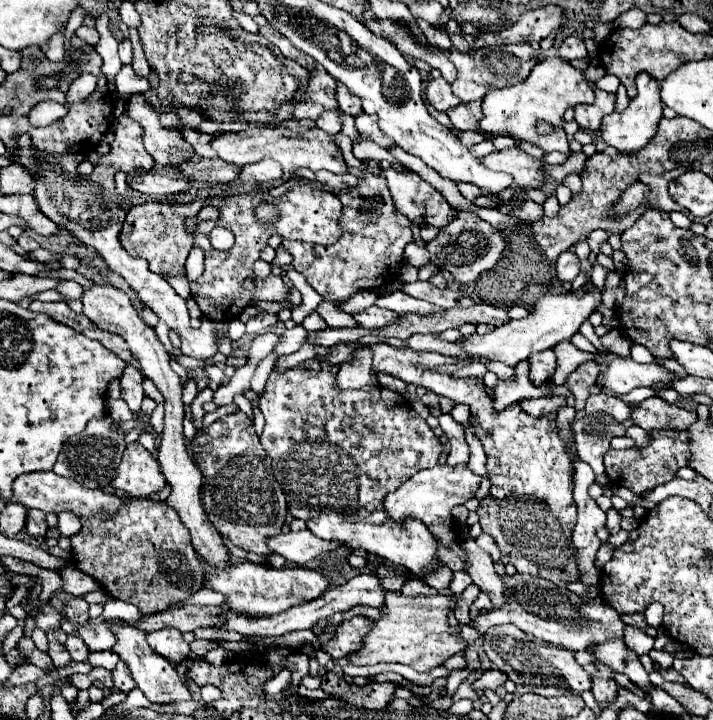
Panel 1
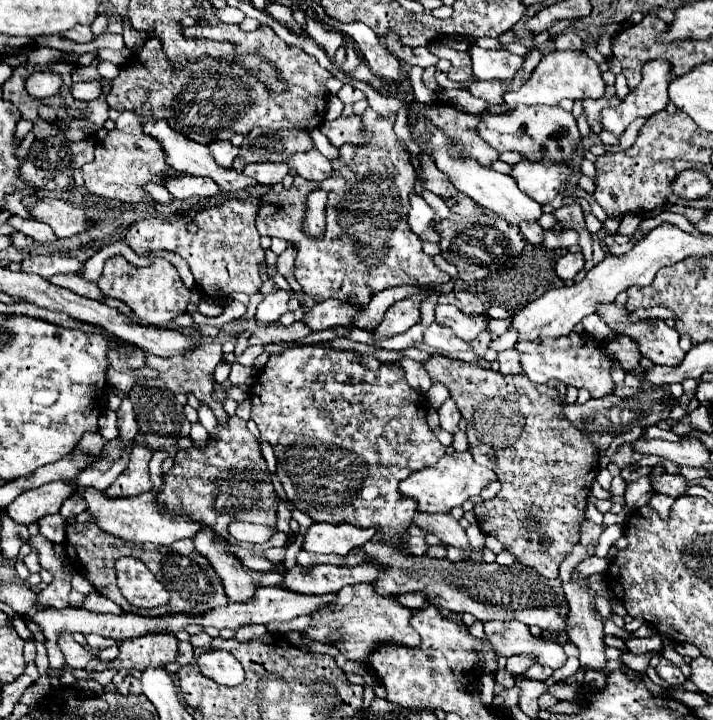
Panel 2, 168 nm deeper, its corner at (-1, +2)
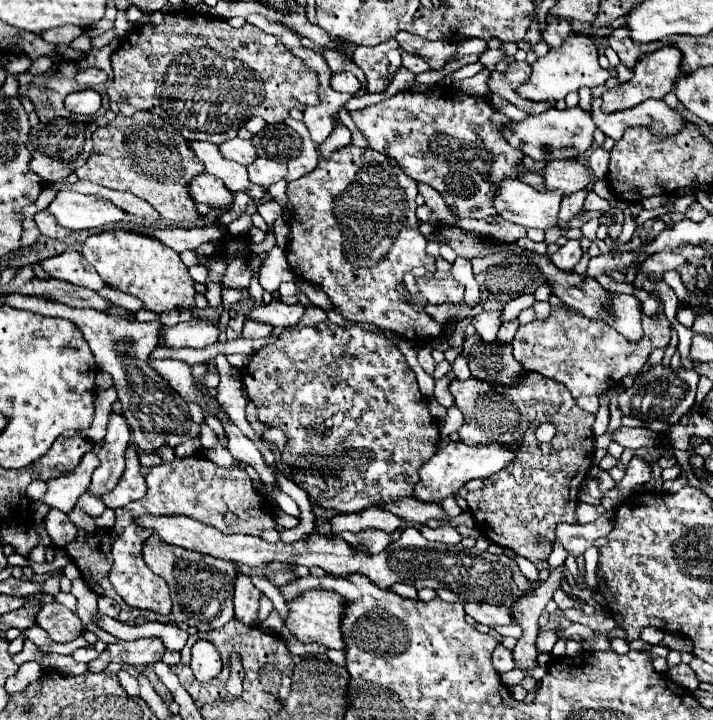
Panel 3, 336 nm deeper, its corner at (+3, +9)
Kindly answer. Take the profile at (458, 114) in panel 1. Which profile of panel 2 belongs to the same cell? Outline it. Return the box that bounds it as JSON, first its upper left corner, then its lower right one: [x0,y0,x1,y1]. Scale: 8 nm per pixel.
[477,106,579,162]

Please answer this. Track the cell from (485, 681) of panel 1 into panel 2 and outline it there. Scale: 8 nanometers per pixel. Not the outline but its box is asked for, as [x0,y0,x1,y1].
[507,654,533,676]

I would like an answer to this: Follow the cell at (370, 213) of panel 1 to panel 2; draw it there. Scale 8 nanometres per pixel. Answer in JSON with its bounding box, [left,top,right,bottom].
[257,108,451,304]

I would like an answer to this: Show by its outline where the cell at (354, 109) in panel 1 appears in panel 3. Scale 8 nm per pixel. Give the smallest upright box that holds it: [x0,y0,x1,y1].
[331,73,361,95]

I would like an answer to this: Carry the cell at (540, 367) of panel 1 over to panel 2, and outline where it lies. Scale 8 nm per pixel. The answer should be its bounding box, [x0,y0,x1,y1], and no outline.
[515,334,611,398]

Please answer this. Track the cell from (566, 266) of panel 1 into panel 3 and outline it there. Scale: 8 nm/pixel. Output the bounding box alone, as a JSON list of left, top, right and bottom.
[551,241,581,271]

